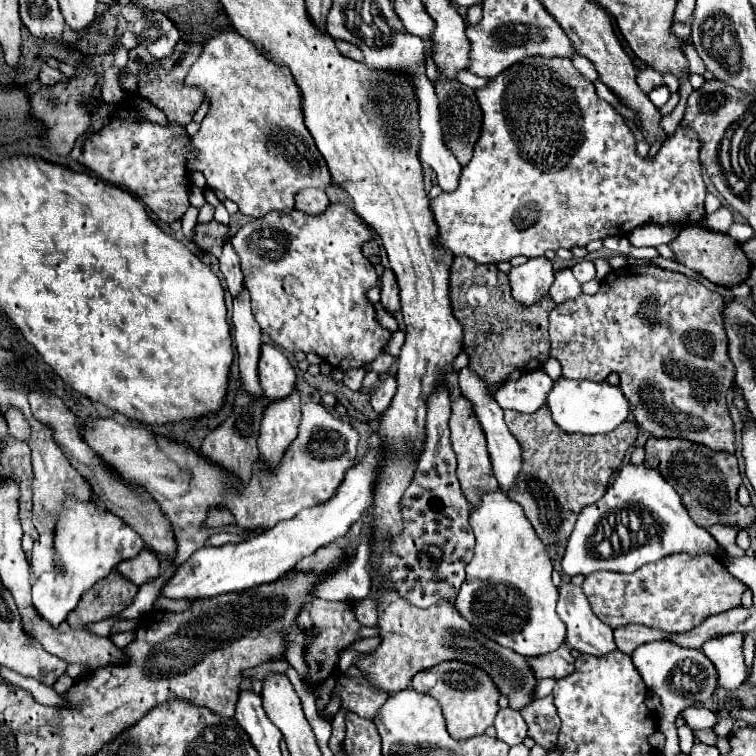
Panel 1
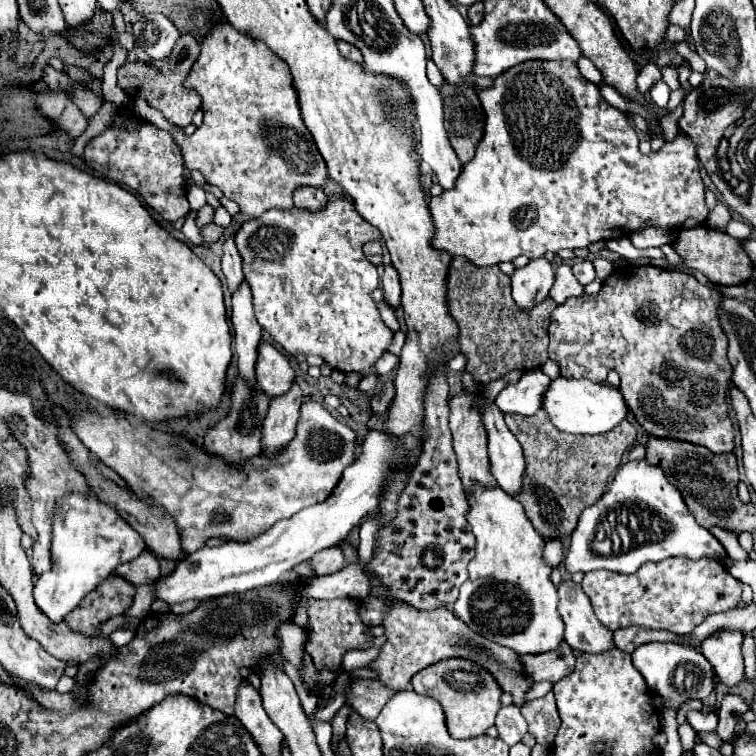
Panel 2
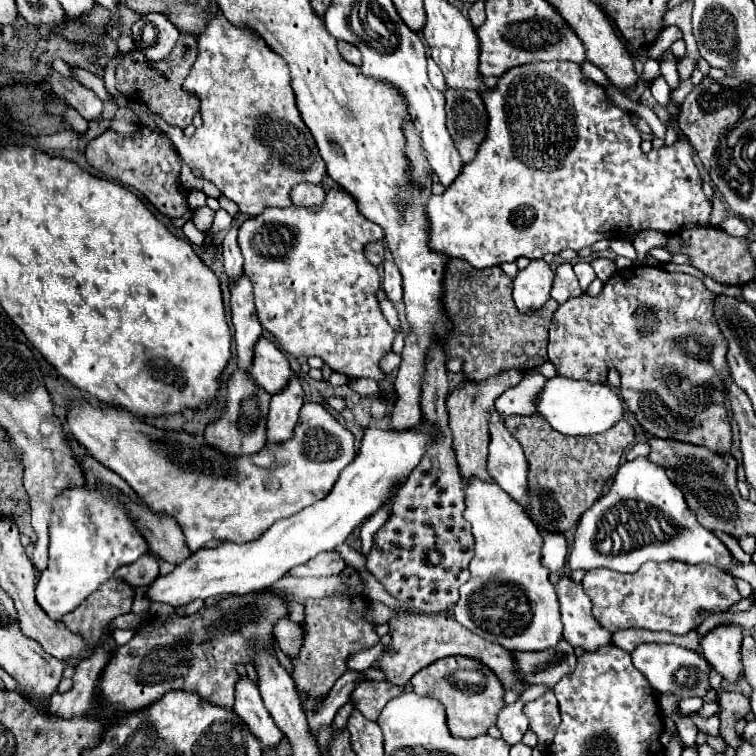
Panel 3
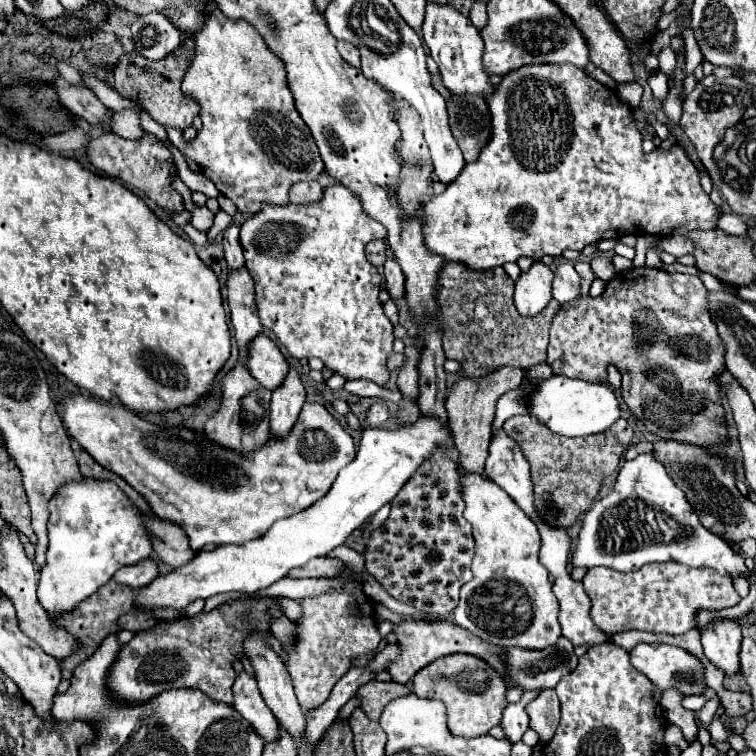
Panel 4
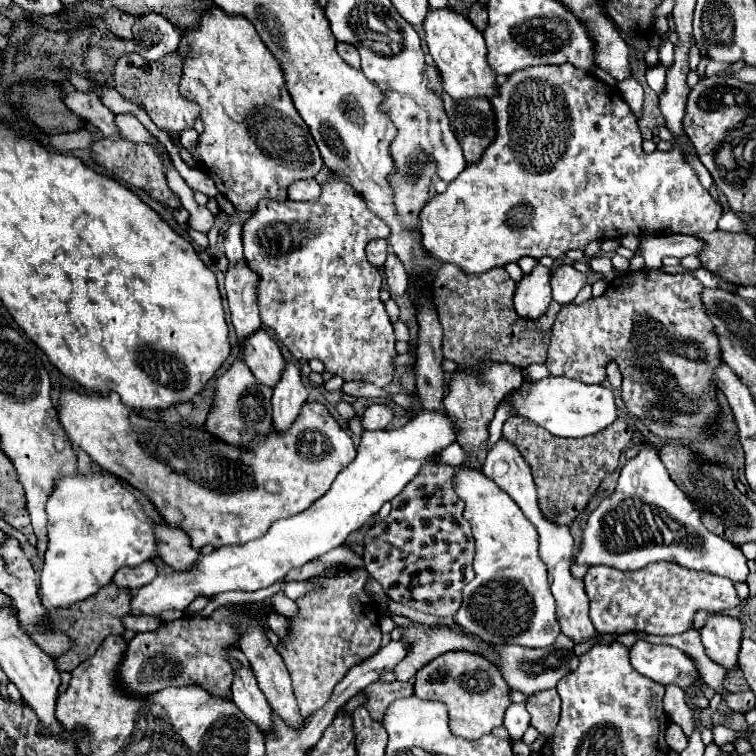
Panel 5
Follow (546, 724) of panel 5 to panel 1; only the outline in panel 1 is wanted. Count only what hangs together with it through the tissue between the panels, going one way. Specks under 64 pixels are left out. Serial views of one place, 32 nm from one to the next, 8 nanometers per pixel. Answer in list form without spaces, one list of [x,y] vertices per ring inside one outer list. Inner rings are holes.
[[[552,694],[540,700],[532,700],[526,708],[522,708],[522,718],[528,724],[528,736],[534,738],[546,750],[556,748],[556,736],[560,730],[560,718],[552,700]]]

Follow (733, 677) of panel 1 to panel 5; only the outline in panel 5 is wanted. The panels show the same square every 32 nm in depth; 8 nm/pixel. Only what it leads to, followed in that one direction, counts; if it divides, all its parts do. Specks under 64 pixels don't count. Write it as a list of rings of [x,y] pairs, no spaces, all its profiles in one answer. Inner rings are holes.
[[[710,614],[706,624],[700,628],[700,634],[706,654],[714,662],[722,664],[728,670],[738,664],[742,634],[742,624],[738,618],[726,614]]]

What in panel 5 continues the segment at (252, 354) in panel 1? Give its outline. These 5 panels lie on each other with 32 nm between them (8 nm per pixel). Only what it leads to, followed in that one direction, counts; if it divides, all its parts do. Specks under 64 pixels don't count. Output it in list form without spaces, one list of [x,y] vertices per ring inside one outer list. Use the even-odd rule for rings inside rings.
[[[240,260],[240,264],[228,264],[224,286],[226,286],[228,308],[232,314],[232,324],[236,328],[238,340],[244,340],[262,326],[256,304],[258,278],[252,270],[248,270],[246,260]]]

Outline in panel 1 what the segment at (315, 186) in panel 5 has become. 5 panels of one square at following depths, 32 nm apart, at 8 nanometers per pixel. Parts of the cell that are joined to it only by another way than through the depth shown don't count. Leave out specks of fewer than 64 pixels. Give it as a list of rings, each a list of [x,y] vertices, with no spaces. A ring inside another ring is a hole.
[[[304,188],[296,194],[296,208],[308,214],[320,214],[328,208],[330,200],[324,194],[324,190],[314,190],[314,188]]]

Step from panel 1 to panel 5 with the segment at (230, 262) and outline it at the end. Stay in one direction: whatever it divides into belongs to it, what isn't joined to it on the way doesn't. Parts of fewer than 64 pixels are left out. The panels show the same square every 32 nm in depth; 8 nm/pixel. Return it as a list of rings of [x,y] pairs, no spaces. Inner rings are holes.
[[[234,222],[230,224],[230,228],[226,230],[224,236],[224,246],[226,246],[226,258],[230,262],[238,262],[242,260],[242,224]]]

